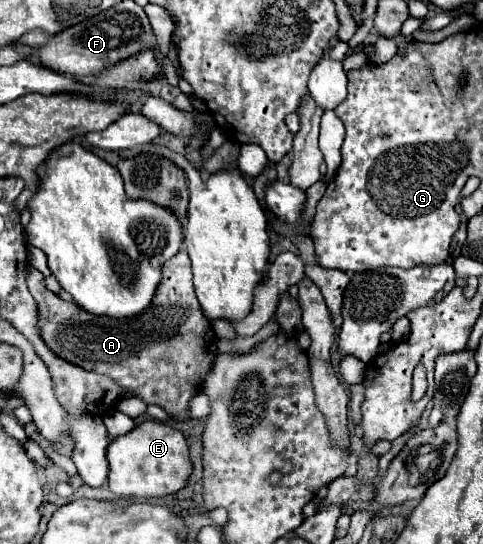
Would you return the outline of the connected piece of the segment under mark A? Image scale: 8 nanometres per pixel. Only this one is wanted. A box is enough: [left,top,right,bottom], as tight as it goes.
[26,249,216,421]

